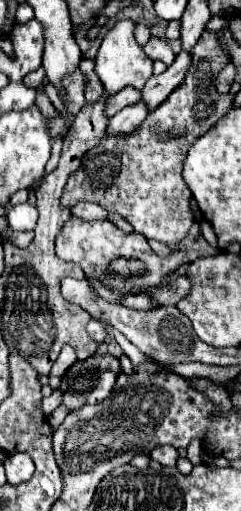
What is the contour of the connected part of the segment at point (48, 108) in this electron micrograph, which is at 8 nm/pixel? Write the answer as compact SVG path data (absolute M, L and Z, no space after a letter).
M44 84L40 85L37 90L35 104L41 110L42 114L47 118L54 118L57 115L57 110L50 102L49 98L43 92Z

